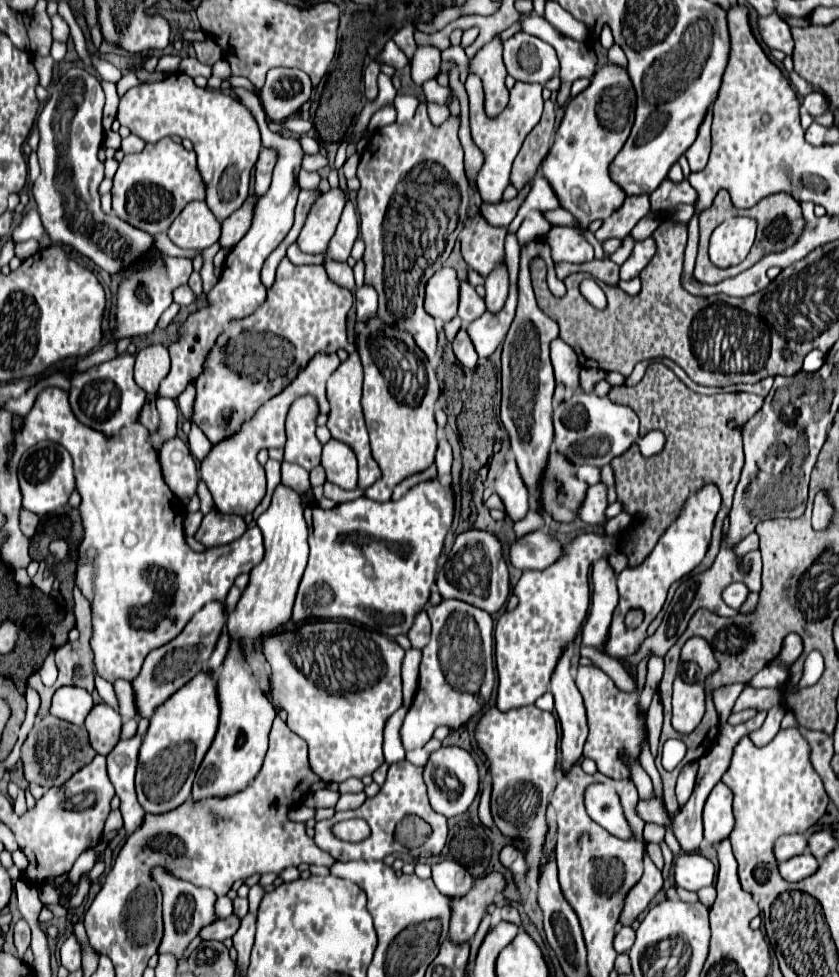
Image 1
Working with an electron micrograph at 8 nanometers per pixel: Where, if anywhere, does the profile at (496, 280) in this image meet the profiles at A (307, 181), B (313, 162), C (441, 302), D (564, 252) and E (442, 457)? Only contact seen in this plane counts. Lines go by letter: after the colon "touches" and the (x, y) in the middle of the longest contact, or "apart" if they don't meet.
A: apart
B: apart
C: apart
D: apart
E: apart

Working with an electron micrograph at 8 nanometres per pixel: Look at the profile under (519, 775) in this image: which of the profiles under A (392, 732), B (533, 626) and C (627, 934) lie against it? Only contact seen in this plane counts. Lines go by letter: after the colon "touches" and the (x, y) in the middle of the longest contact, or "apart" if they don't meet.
A: apart
B: touches (513, 708)
C: apart

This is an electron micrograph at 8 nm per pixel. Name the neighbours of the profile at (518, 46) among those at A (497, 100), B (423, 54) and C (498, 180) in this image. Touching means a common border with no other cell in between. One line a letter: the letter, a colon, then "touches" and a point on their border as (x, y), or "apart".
A: touches (503, 60)
B: apart
C: touches (529, 82)

